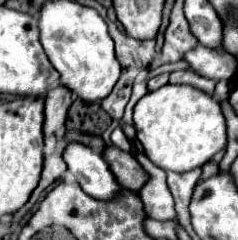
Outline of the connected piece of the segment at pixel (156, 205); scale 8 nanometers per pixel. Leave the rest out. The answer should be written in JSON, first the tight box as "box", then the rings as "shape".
{"box":[136,154,175,221],"shape":[[[137,154],[136,159],[151,175],[149,183],[139,191],[139,197],[143,201],[147,217],[157,219],[157,221],[175,219],[173,197],[171,197],[171,191],[167,189],[167,183],[165,183],[165,171],[155,167],[144,154]]]}

